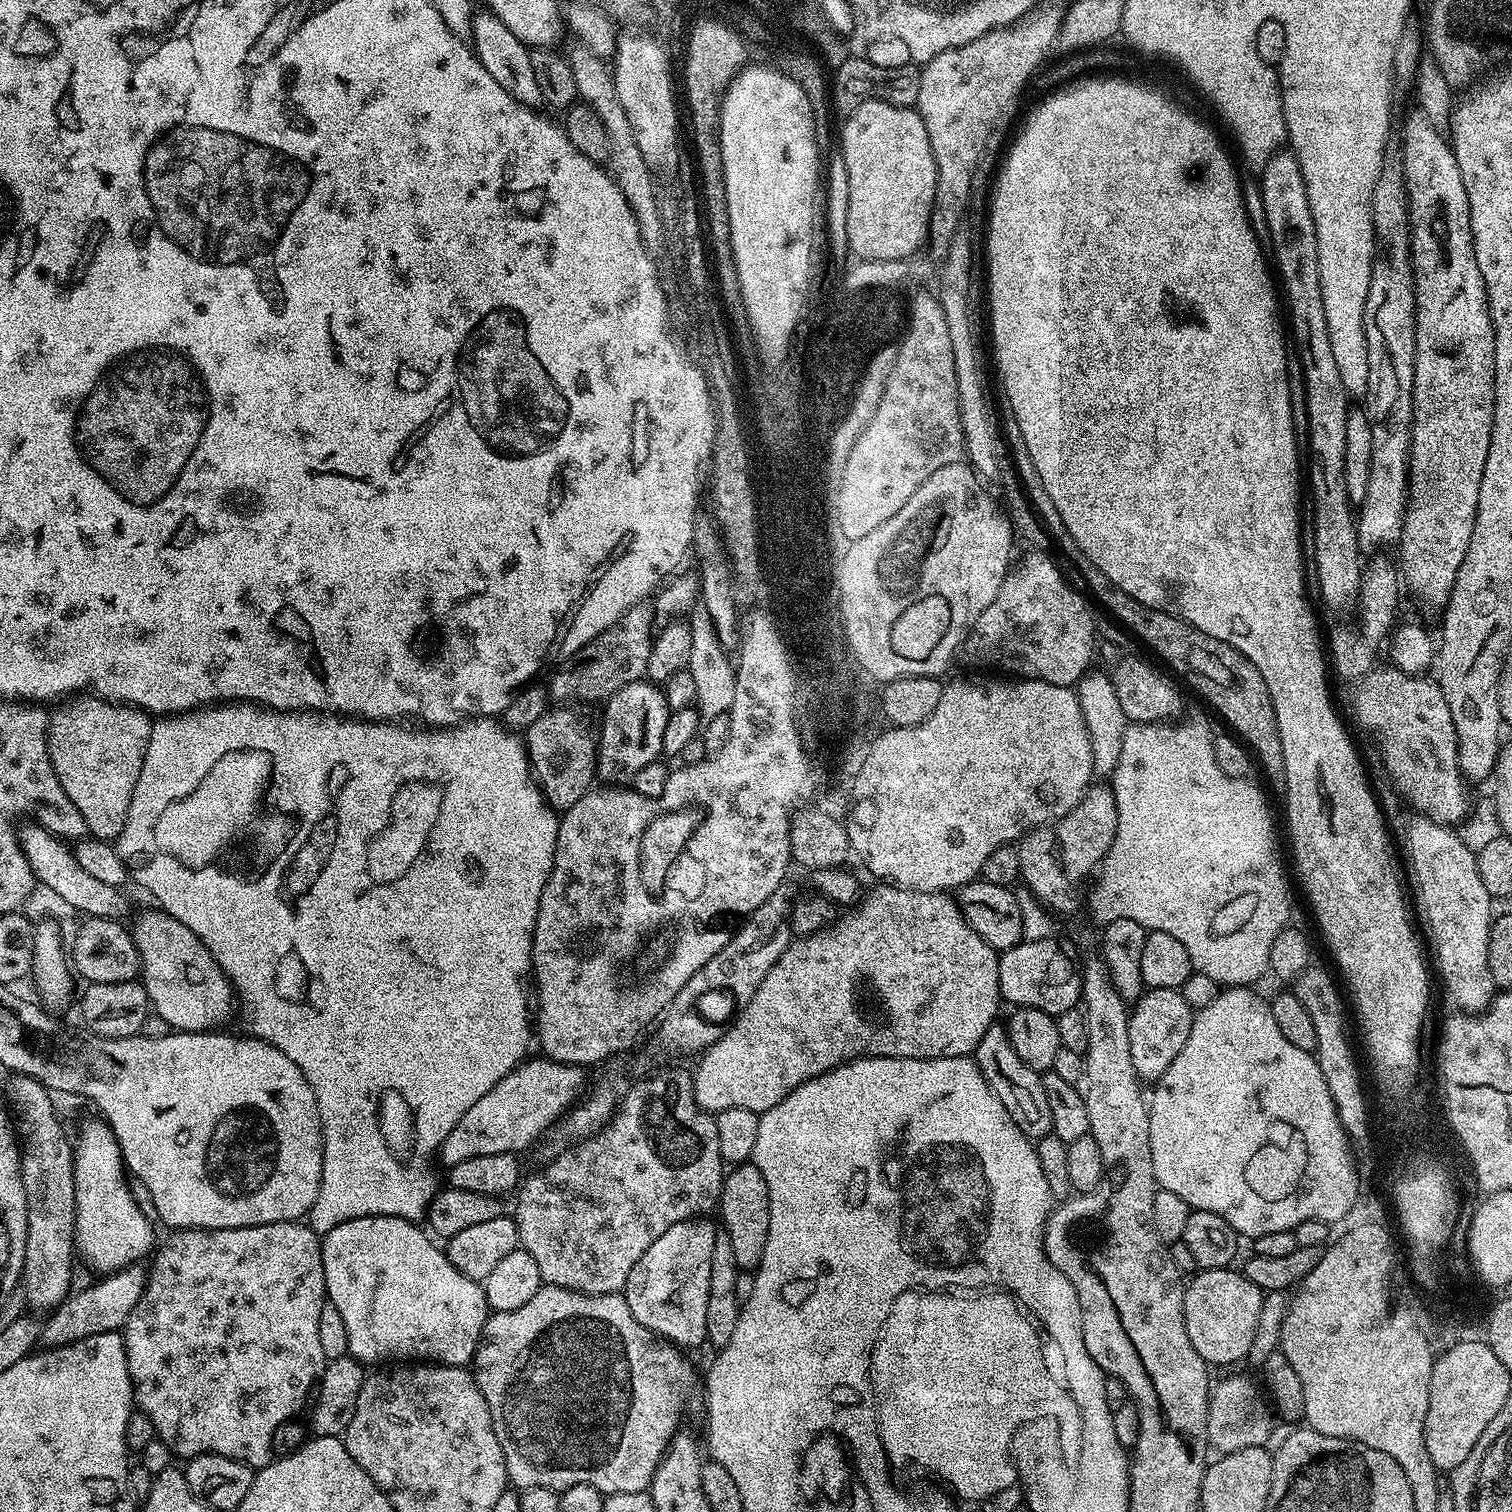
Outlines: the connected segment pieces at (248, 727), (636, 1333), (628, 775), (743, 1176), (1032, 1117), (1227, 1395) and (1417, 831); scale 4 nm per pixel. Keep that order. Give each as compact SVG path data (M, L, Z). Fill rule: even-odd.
M232 702L232 703L229 703L229 704L228 704L228 705L227 705L227 706L204 706L204 707L201 707L201 708L200 708L200 709L199 709L199 710L193 710L193 711L190 711L190 712L182 712L182 713L180 713L180 715L179 715L179 716L170 716L170 717L167 717L167 718L160 718L160 719L157 719L157 720L156 720L156 721L155 721L155 723L153 723L153 725L152 725L152 733L151 733L151 734L150 734L150 742L149 742L149 743L148 743L148 745L147 745L147 746L146 746L146 758L145 758L145 759L144 759L144 761L143 761L143 762L142 762L142 774L138 774L138 786L134 786L134 798L130 798L130 810L129 810L129 811L128 811L128 813L127 813L127 814L126 814L126 826L122 826L122 834L121 834L121 835L120 835L120 837L118 837L118 839L117 839L117 840L115 840L115 841L114 841L114 844L115 844L115 847L116 847L116 848L117 848L117 849L118 849L118 851L119 851L119 854L120 854L120 857L121 857L121 858L122 858L122 862L123 862L123 863L124 863L124 864L125 864L125 866L126 866L126 867L127 867L127 868L128 868L128 875L129 875L129 877L131 877L131 879L132 879L132 880L133 880L133 881L135 881L135 880L140 880L140 884L141 884L141 886L142 886L142 887L144 887L144 888L145 888L145 890L146 890L146 891L148 891L148 892L152 892L152 896L153 896L153 898L154 898L154 899L156 899L156 900L157 900L157 902L158 902L158 903L160 903L160 904L157 904L157 905L159 905L159 907L160 907L160 908L161 908L161 909L164 909L164 910L170 910L170 911L171 911L171 913L172 913L172 916L173 916L173 917L174 917L174 918L178 918L178 922L182 922L182 926L186 926L186 927L187 927L187 928L189 928L189 930L191 930L191 932L193 932L193 933L194 933L194 934L198 934L198 935L199 935L199 936L200 936L200 941L202 941L202 943L204 943L204 945L205 945L205 946L207 946L207 947L208 947L208 950L209 950L209 952L210 952L210 954L211 954L211 955L212 955L212 957L214 957L214 958L215 958L215 959L216 959L216 961L217 961L217 962L218 962L218 966L219 966L219 967L220 967L220 969L222 969L222 971L224 971L224 973L225 973L225 974L226 974L226 975L227 975L227 976L228 976L228 980L229 980L229 982L230 982L230 983L231 983L231 984L232 984L232 986L233 986L233 989L234 989L234 992L235 992L235 995L236 995L236 996L237 996L237 997L238 997L238 1008L239 1008L239 1011L240 1011L240 1008L241 1008L241 1010L242 1010L242 1011L244 1011L244 1020L245 1020L245 1022L246 1022L246 1023L248 1023L248 1028L247 1028L247 1031L248 1031L248 1032L249 1032L249 1033L251 1033L251 1035L253 1035L253 1036L255 1036L255 1037L256 1037L256 1039L257 1039L257 1040L264 1040L264 1041L265 1041L265 1042L266 1042L266 1043L267 1043L267 1044L273 1044L273 1045L274 1045L274 1046L275 1046L275 1048L277 1048L277 1049L278 1049L278 1050L282 1050L282 1054L286 1054L286 1058L290 1058L290 1062L294 1062L294 1066L298 1066L298 1070L302 1070L302 1074L303 1074L303 1075L304 1075L304 1077L305 1077L305 1078L306 1078L306 1082L310 1082L310 1086L311 1086L311 1087L312 1087L312 1089L313 1089L313 1090L314 1090L314 1098L315 1098L315 1099L316 1099L316 1101L317 1101L317 1102L318 1102L318 1114L319 1114L319 1115L320 1115L320 1129L321 1129L321 1130L323 1130L323 1132L324 1132L324 1157L323 1157L323 1158L322 1158L322 1178L321 1178L321 1179L320 1179L320 1189L319 1189L319 1190L318 1190L318 1194L317 1194L317 1195L316 1195L316 1200L315 1200L315 1201L314 1201L314 1202L313 1202L313 1204L312 1204L312 1209L310 1209L310 1210L309 1210L309 1212L308 1212L308 1214L307 1214L307 1217L306 1217L306 1220L307 1220L307 1223L308 1223L308 1224L309 1224L309 1225L310 1225L310 1227L311 1227L311 1229L312 1229L312 1231L313 1231L313 1232L315 1232L315 1233L317 1233L317 1234L323 1234L323 1233L325 1233L325 1232L329 1232L329 1231L330 1231L330 1230L334 1230L334 1226L338 1226L338 1225L339 1225L339 1224L341 1224L341 1223L342 1223L342 1222L350 1222L350 1221L351 1221L351 1220L353 1220L353 1219L354 1219L354 1218L366 1218L366 1217L367 1217L367 1216L397 1216L397 1217L398 1217L398 1218L402 1218L402 1219L403 1219L403 1220L411 1220L411 1221L413 1221L413 1222L420 1222L420 1221L423 1221L423 1220L424 1220L424 1219L425 1219L425 1216L426 1216L426 1213L427 1213L427 1211L428 1211L428 1201L429 1201L429 1200L431 1200L431 1199L432 1199L432 1197L433 1197L433 1195L434 1195L434 1193L435 1193L435 1192L436 1192L436 1191L437 1191L437 1188L438 1188L438 1185L436 1185L436 1180L435 1180L435 1178L434 1178L434 1177L432 1177L432 1172L431 1172L431 1170L430 1170L430 1169L428 1169L428 1168L427 1168L427 1166L426 1166L426 1165L424 1165L424 1159L426 1159L426 1158L427 1158L427 1156L428 1156L428 1155L430 1155L430 1154L431 1154L431 1152L432 1152L432 1155L433 1155L433 1153L435 1153L435 1152L436 1152L436 1151L437 1151L437 1149L439 1149L439 1146L440 1146L440 1143L441 1143L441 1142L443 1142L443 1140L444 1140L444 1139L445 1139L445 1138L446 1138L446 1134L450 1134L450 1130L454 1130L454 1126L458 1126L458 1118L462 1118L462 1114L466 1114L466 1110L470 1110L470 1106L474 1106L474 1102L478 1102L478 1098L482 1098L482 1094L486 1094L486 1090L490 1090L490 1089L491 1089L491 1088L493 1088L493 1087L494 1087L494 1086L498 1086L498 1082L502 1082L502 1078L506 1078L506 1074L510 1074L510 1073L511 1073L511 1072L513 1072L513 1071L514 1071L514 1070L515 1070L515 1068L516 1068L516 1067L518 1067L518 1065L519 1065L519 1064L520 1064L520 1063L521 1063L521 1061L523 1061L523 1060L524 1060L524 1059L525 1059L525 1057L527 1057L527 1056L528 1056L528 1055L529 1055L529 1053L528 1053L528 1054L527 1054L527 1052L528 1052L528 1032L529 1032L529 1036L530 1036L530 1004L529 1004L529 1008L528 1008L528 996L527 996L527 994L526 994L526 993L524 993L524 975L526 975L526 974L527 974L527 975L529 975L529 972L530 972L530 969L531 969L531 966L532 966L532 943L533 943L533 942L534 942L534 926L535 926L535 925L536 925L536 923L537 923L537 922L538 922L538 906L539 906L539 905L540 905L540 899L541 899L541 898L542 898L542 890L543 890L543 888L544 888L544 887L545 887L545 886L546 886L546 882L547 882L547 881L548 881L548 876L549 876L549 875L550 875L550 874L551 874L551 873L552 873L552 867L553 867L553 866L554 866L554 850L555 850L555 849L556 849L556 839L557 839L557 838L558 838L558 826L559 826L559 825L560 825L560 816L559 816L559 815L558 815L558 812L557 812L557 811L556 811L556 810L555 810L555 808L553 808L553 807L552 807L552 806L551 806L551 805L549 805L549 804L548 804L548 802L547 802L547 800L545 800L545 797L544 797L544 795L543 795L543 793L542 793L542 792L541 792L541 790L540 790L540 785L538 785L538 784L537 784L537 783L536 783L536 781L535 781L535 780L534 780L534 779L533 779L533 774L532 774L532 770L531 770L531 769L530 769L530 767L529 767L529 763L528 763L528 754L527 754L527 750L526 750L526 748L525 748L525 741L524 741L524 740L523 740L523 739L521 739L521 737L520 737L520 736L519 736L519 735L517 735L517 733L516 733L516 732L515 732L515 731L511 731L511 730L509 730L509 729L508 729L508 728L506 728L506 727L505 727L505 726L504 726L504 724L503 724L503 723L500 723L500 722L497 722L497 721L496 721L496 720L495 720L495 719L492 719L492 718L468 718L468 719L465 719L465 720L464 720L464 721L463 721L463 722L461 722L461 723L459 723L459 724L457 724L457 725L455 725L455 726L449 726L449 727L446 727L446 728L442 728L442 729L439 729L439 730L425 730L425 729L424 729L424 728L423 728L423 727L420 727L420 726L416 726L416 727L412 727L412 728L416 728L416 729L412 729L412 728L403 728L403 727L404 727L404 726L405 726L405 725L404 725L404 724L403 724L403 723L400 723L400 722L373 722L373 721L370 721L370 720L362 720L362 719L359 719L359 718L341 718L341 717L339 717L339 716L337 716L337 715L335 715L335 714L324 714L324 715L320 715L320 714L313 714L313 713L312 713L312 712L311 712L311 711L308 711L308 710L305 710L305 711L303 711L303 712L278 712L278 711L275 711L275 710L269 710L269 709L267 709L267 708L265 708L265 707L263 707L263 706L257 706L257 705L255 705L255 704L253 704L253 703L251 703L251 702Z
M544 1284L538 1290L538 1294L534 1294L530 1302L526 1302L526 1306L518 1306L518 1310L509 1312L492 1312L488 1321L484 1323L480 1344L476 1348L474 1375L477 1386L482 1390L482 1398L486 1398L486 1406L490 1406L494 1434L498 1438L498 1446L502 1446L509 1481L517 1489L546 1486L563 1490L585 1484L594 1486L605 1496L649 1491L654 1470L668 1451L668 1443L681 1427L680 1415L684 1412L684 1402L696 1388L696 1372L692 1369L691 1362L683 1355L687 1356L677 1345L642 1326L642 1322L638 1322L638 1318L630 1314L630 1306L626 1306L623 1295L615 1292L595 1296L566 1290L553 1284Z
M643 678L623 686L607 699L603 708L596 746L596 776L608 786L631 785L633 773L661 759L662 733L670 715L668 703L657 685Z
M751 1162L735 1165L725 1175L724 1187L720 1190L718 1201L719 1212L721 1220L719 1223L723 1232L730 1238L731 1248L734 1249L734 1262L742 1270L759 1268L770 1230L770 1206L766 1178L762 1178L762 1170L758 1170Z
M993 1022L982 1034L974 1053L974 1059L982 1078L990 1086L990 1090L1006 1106L1010 1118L1026 1133L1029 1138L1039 1138L1049 1135L1052 1130L1050 1118L1050 1102L1046 1102L1046 1090L1041 1073L1035 1072L1022 1058L1018 1058L1018 1050L1008 1037L1008 1029L1003 1023Z
M1228 1376L1225 1378L1225 1380L1220 1380L1211 1385L1209 1394L1208 1394L1208 1443L1211 1445L1213 1449L1217 1448L1217 1453L1223 1454L1226 1452L1237 1452L1238 1450L1246 1450L1250 1446L1264 1446L1267 1445L1269 1442L1268 1439L1272 1436L1272 1416L1270 1413L1268 1413L1268 1408L1270 1410L1270 1404L1269 1401L1266 1399L1265 1393L1262 1391L1262 1393L1259 1392L1258 1389L1256 1389L1256 1384L1254 1381L1251 1380L1248 1376Z
M1425 816L1413 817L1408 824L1408 864L1412 867L1412 888L1416 891L1414 912L1419 927L1422 932L1424 927L1436 951L1436 968L1453 1002L1460 1007L1457 1009L1468 1014L1483 1012L1498 992L1488 961L1494 897L1482 886L1476 852L1464 845L1462 837L1455 836L1451 827L1436 824Z

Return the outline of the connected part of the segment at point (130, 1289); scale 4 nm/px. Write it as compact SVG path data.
M137 1262L97 1279L100 1280L97 1284L88 1284L80 1289L77 1287L63 1302L51 1309L49 1316L52 1317L43 1321L40 1344L49 1348L60 1348L64 1344L72 1344L75 1340L94 1334L120 1332L130 1318L134 1306L138 1306L142 1298L148 1284L148 1273L149 1269L143 1263Z

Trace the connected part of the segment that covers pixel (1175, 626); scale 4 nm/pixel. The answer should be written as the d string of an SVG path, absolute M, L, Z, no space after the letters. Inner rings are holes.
M1006 403L1001 405L1002 432L1006 434L1006 438L1010 444L1010 458L1018 475L1019 483L1032 507L1036 512L1039 521L1044 526L1051 541L1060 548L1061 552L1070 558L1077 566L1081 576L1084 578L1091 592L1098 598L1099 602L1111 613L1109 615L1119 624L1122 625L1133 637L1138 636L1152 651L1156 652L1174 671L1190 676L1196 674L1194 684L1197 692L1212 706L1215 710L1239 733L1236 733L1245 743L1253 750L1258 752L1258 758L1265 769L1266 778L1272 786L1276 795L1282 796L1286 788L1285 780L1285 759L1282 755L1281 739L1278 737L1277 715L1274 714L1273 702L1266 690L1265 679L1262 678L1261 672L1255 667L1243 654L1234 650L1229 644L1218 641L1218 639L1210 638L1209 635L1202 634L1197 628L1190 626L1184 620L1180 620L1177 616L1166 614L1165 611L1154 610L1152 607L1143 606L1137 599L1130 597L1125 591L1118 590L1117 587L1109 584L1108 579L1092 562L1087 558L1082 550L1079 550L1078 544L1074 542L1070 532L1062 523L1058 510L1055 509L1054 502L1050 499L1050 494L1046 492L1046 488L1042 483L1042 478L1038 475L1038 470L1034 467L1034 462L1030 459L1030 452L1026 449L1026 442L1022 439L1022 432L1018 427L1018 420L1014 416L1013 410Z

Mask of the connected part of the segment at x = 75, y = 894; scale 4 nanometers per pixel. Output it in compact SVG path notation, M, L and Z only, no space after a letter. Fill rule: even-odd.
M24 822L20 828L18 843L24 852L26 862L30 862L30 868L36 875L41 885L49 887L55 893L68 902L73 913L81 917L94 920L118 920L123 921L128 912L128 900L124 888L115 888L107 882L94 878L88 871L82 870L82 866L76 860L76 853L60 837L52 835L48 829L35 822Z

